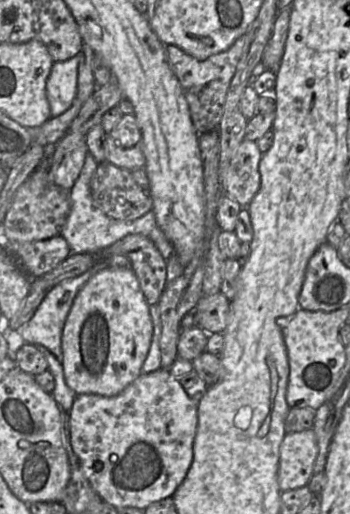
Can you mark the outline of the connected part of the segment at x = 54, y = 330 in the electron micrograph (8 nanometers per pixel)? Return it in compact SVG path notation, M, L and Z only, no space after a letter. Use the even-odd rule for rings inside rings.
M127 257L99 258L96 264L85 273L73 278L65 279L52 287L40 303L32 318L18 329L17 342L42 345L53 353L58 361L62 364L62 334L65 321L71 310L74 299L79 290L92 276L107 267L131 268L131 262Z

